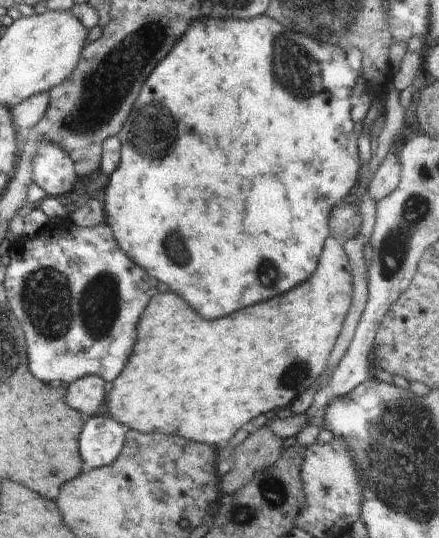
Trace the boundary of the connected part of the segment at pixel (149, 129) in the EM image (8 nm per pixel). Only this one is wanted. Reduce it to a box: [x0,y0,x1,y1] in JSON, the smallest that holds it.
[102,16,362,319]

